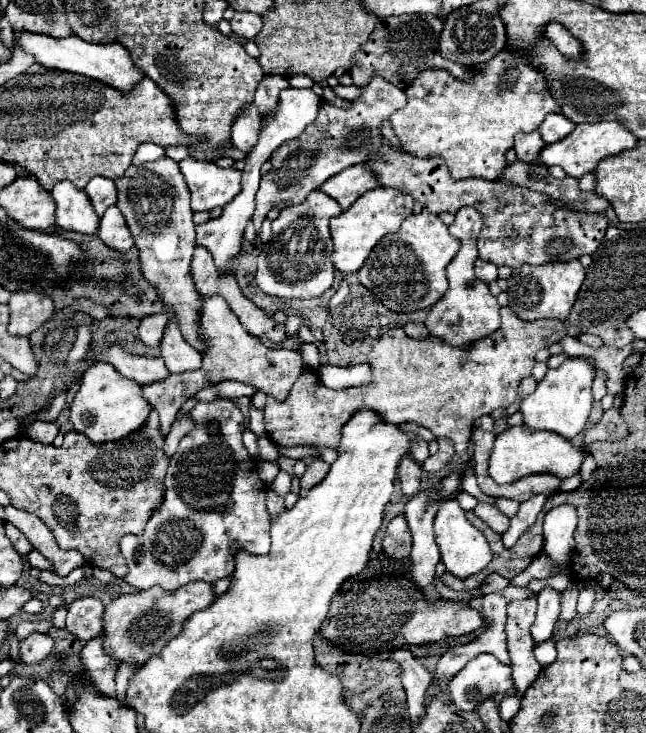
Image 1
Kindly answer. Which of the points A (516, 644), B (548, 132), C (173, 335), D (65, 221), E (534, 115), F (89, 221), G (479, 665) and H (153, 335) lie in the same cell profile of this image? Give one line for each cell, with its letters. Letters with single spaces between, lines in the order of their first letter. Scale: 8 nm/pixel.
A
B
C
D F
E
G
H

